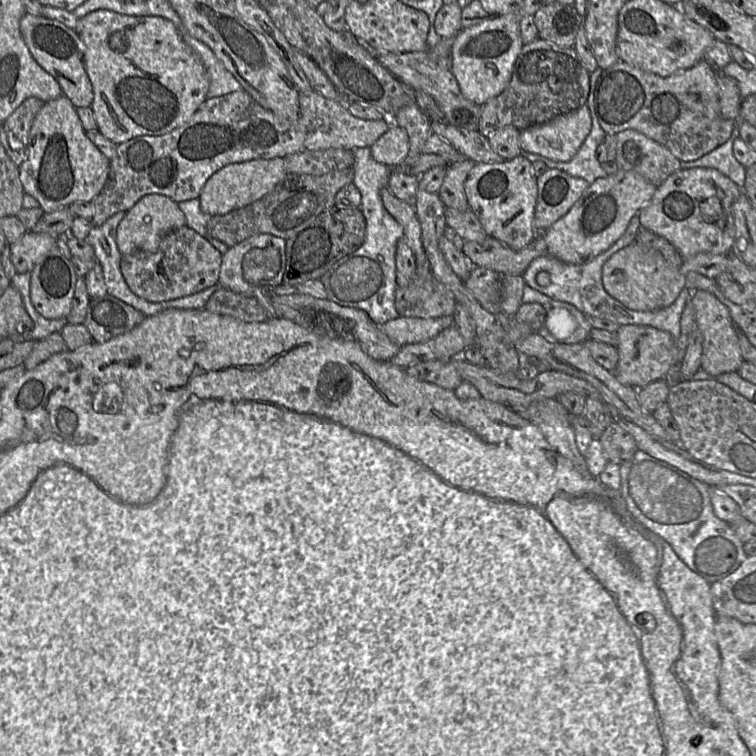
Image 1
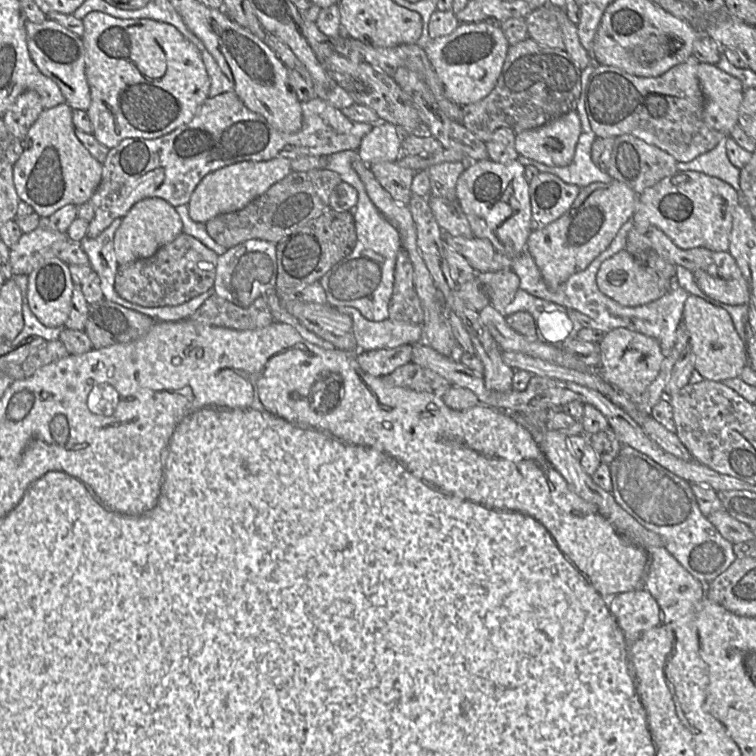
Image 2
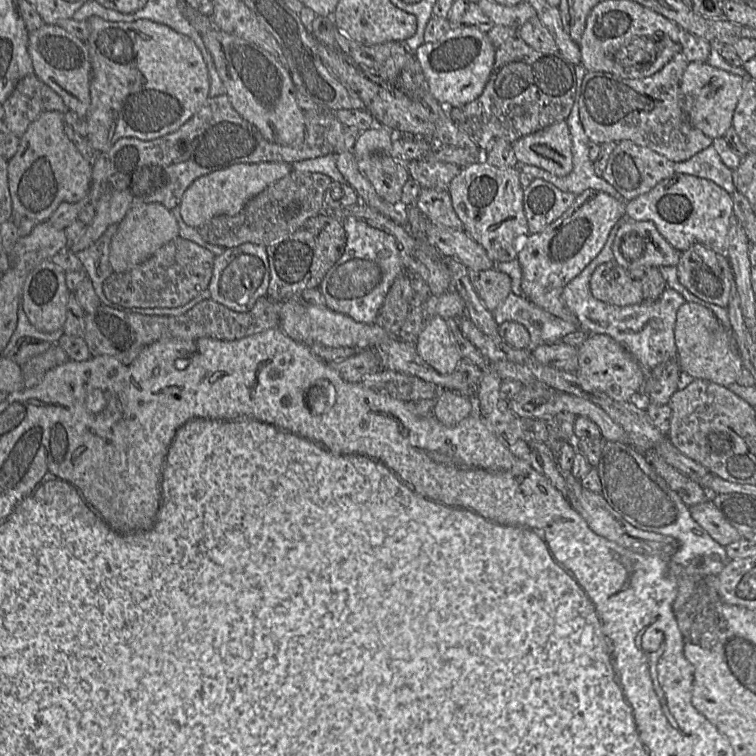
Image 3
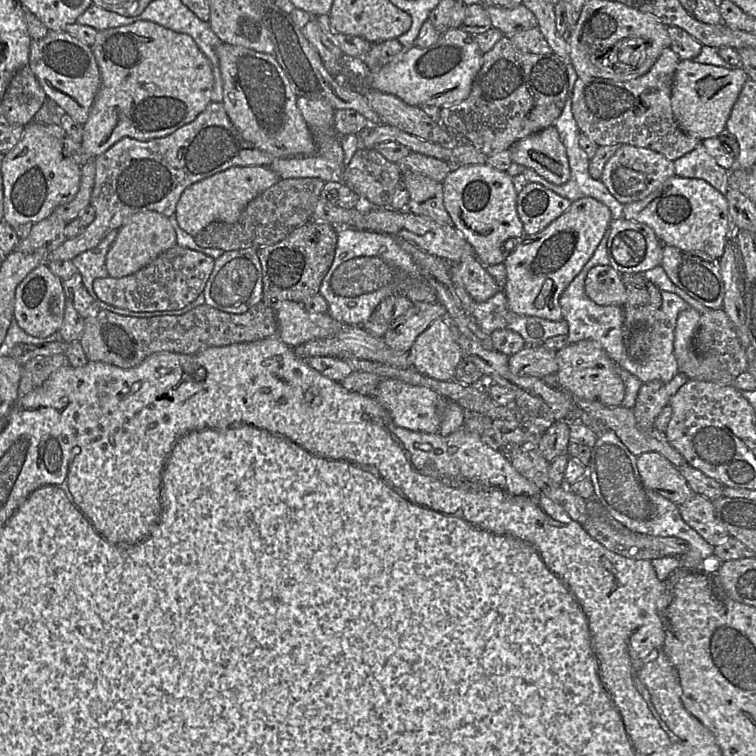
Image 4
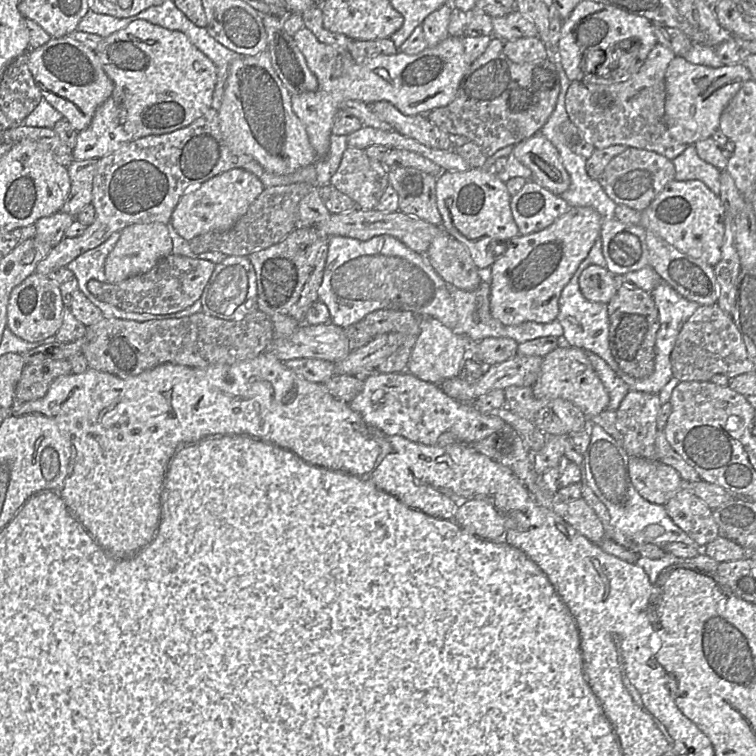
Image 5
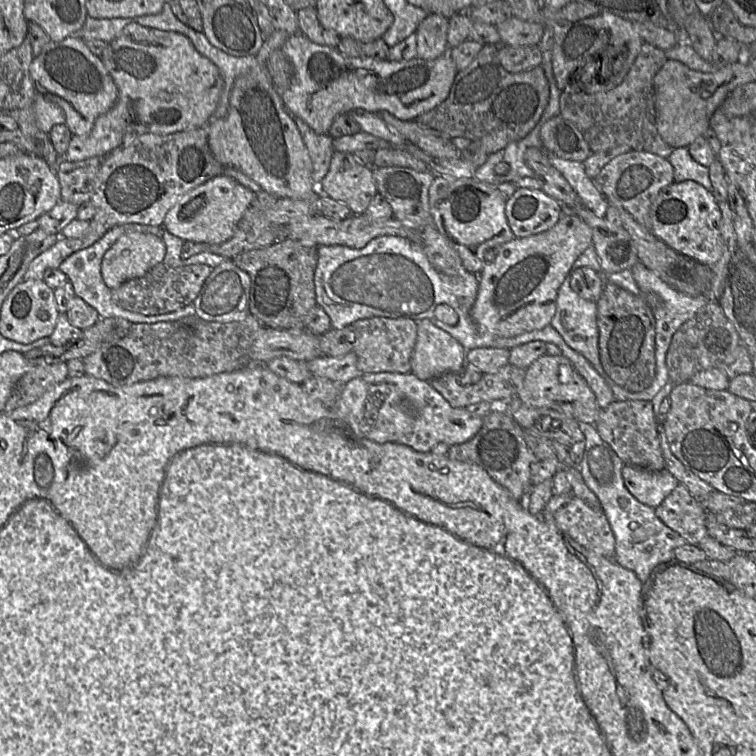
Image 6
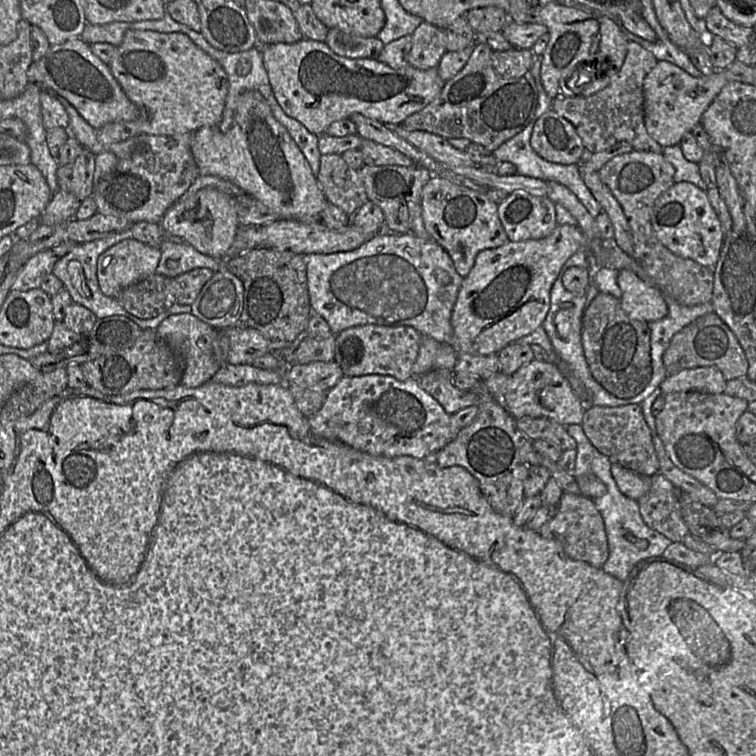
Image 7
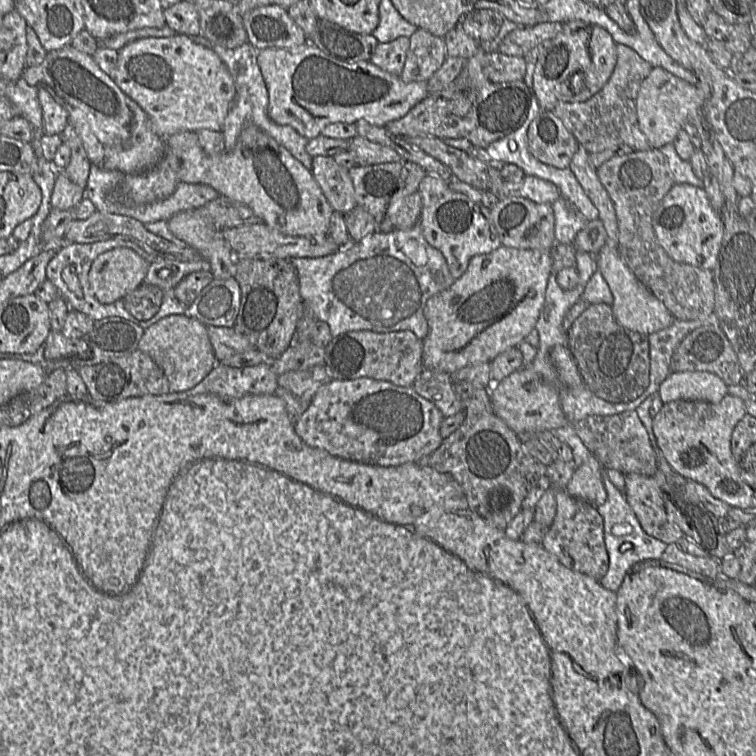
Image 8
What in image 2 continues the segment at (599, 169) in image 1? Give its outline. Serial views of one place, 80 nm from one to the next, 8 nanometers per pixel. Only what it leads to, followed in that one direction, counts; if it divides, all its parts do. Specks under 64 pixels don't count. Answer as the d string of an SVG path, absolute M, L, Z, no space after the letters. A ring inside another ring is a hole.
M579 99L576 112L581 120L581 134L579 136L574 158L572 162L565 167L551 167L541 162L526 164L534 166L540 173L553 174L568 184L574 184L580 188L589 186L592 183L610 183L612 177L605 171L601 171L592 161L591 150L594 140L597 138L593 132L587 113L584 108L584 102Z

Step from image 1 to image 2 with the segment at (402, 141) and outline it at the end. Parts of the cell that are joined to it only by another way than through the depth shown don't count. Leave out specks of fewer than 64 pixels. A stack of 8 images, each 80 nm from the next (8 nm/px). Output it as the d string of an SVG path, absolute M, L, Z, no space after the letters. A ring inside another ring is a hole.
M378 123L362 139L358 154L366 165L381 161L397 162L402 157L402 141L400 130L396 126Z

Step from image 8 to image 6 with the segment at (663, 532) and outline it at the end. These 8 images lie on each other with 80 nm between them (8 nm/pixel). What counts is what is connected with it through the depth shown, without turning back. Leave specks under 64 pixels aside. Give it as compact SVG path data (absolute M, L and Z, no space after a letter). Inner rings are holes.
M682 484L676 486L655 508L656 516L667 527L683 537L687 544L695 546L708 536L706 513L702 503Z

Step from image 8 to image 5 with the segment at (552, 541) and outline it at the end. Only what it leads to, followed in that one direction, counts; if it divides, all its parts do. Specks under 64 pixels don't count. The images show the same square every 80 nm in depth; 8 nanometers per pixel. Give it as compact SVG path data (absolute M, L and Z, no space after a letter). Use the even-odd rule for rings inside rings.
M583 499L554 503L552 510L594 544L607 537L602 522Z

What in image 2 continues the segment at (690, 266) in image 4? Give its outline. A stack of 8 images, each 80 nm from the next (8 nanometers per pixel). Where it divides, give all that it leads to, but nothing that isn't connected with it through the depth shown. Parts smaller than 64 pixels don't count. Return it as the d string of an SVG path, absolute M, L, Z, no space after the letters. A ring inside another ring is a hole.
M713 252L713 262L707 269L693 272L698 287L709 297L727 305L746 305L750 299L750 287L735 259L726 252Z

